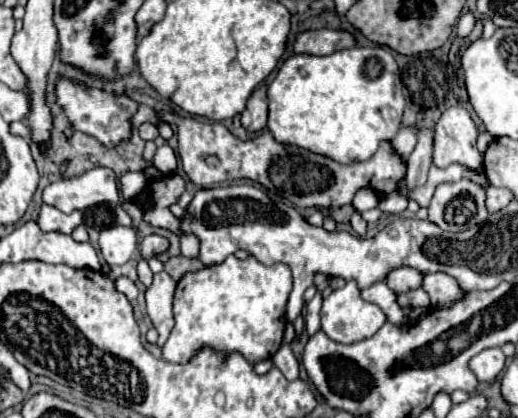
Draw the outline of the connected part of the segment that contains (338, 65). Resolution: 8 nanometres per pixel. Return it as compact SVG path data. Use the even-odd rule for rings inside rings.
M384 47L340 49L326 57L292 55L284 61L278 75L268 85L268 129L280 143L310 149L344 165L366 161L378 151L378 145L384 139L392 139L400 129L406 99L402 95L402 81L398 73L392 53Z

